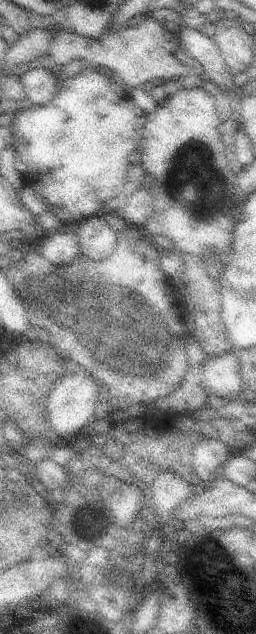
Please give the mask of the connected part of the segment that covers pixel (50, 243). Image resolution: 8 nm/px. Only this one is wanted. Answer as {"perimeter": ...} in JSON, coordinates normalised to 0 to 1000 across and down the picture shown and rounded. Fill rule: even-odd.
{"perimeter":[[[238,361],[230,368],[184,368],[145,383],[152,399],[223,421],[270,418],[309,409],[309,374],[293,361]]]}

